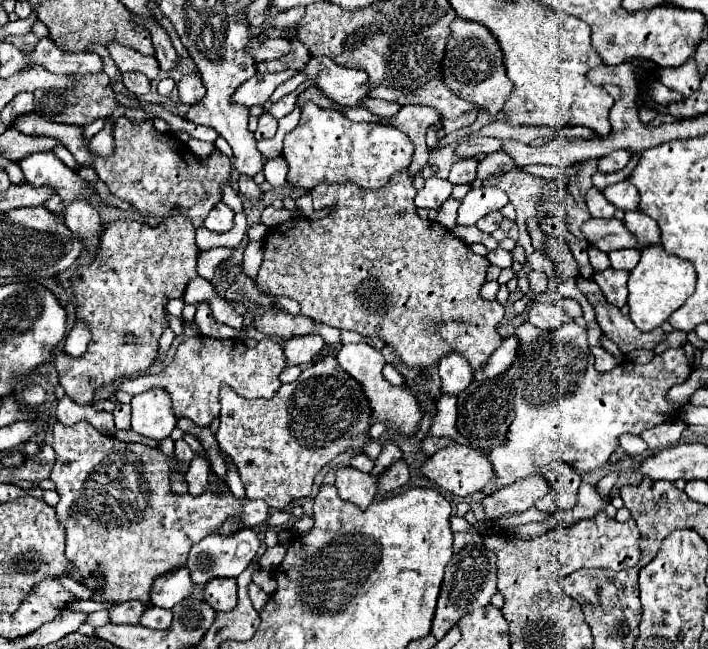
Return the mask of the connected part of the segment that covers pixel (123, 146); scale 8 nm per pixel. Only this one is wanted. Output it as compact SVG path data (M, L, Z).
M35 113L25 115L25 119L17 123L17 129L25 135L43 135L59 141L71 151L79 167L91 165L115 197L131 203L131 207L135 207L139 213L159 217L163 221L175 215L183 215L193 223L195 229L199 229L211 207L221 201L221 185L231 183L231 161L225 153L215 149L207 161L201 161L189 151L189 147L185 147L183 141L171 133L159 133L151 121L135 125L129 123L129 119L119 117L113 125L115 149L109 157L95 157L95 153L89 151L85 129L79 125L49 123Z

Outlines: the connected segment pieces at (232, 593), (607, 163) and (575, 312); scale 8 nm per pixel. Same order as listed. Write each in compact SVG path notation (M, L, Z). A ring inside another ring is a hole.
M211 579L203 589L205 601L215 611L231 611L237 605L237 581L235 579Z
M613 151L613 153L609 153L609 155L605 155L605 157L601 157L599 159L599 171L603 171L603 173L615 173L615 171L621 171L627 163L629 163L629 159L631 159L631 151Z
M564 298L557 304L561 305L561 307L563 307L563 309L573 318L582 316L583 314L581 306L574 299Z

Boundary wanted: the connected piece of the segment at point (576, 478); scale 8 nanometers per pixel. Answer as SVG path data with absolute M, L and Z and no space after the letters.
M551 463L549 467L541 469L541 475L547 479L549 487L557 493L559 509L573 509L575 497L581 487L581 475L573 471L565 463Z

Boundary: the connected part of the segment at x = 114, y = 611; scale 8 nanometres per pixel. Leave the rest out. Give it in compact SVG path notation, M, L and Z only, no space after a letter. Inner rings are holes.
M117 603L107 611L111 623L115 625L137 625L141 611L145 611L145 607L141 607L141 603Z

